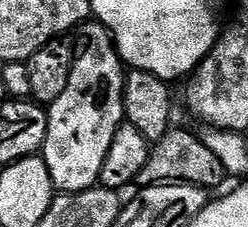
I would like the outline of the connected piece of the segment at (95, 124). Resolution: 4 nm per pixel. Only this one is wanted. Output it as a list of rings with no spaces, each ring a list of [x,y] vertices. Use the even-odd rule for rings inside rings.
[[[87,22],[78,25],[74,38],[72,74],[68,74],[64,94],[48,105],[48,138],[40,153],[55,189],[62,194],[83,192],[98,184],[112,138],[116,138],[116,130],[126,119],[122,95],[127,69],[118,55],[114,37],[103,24]]]

